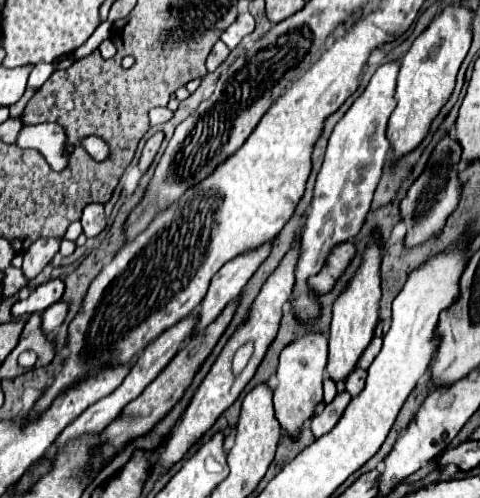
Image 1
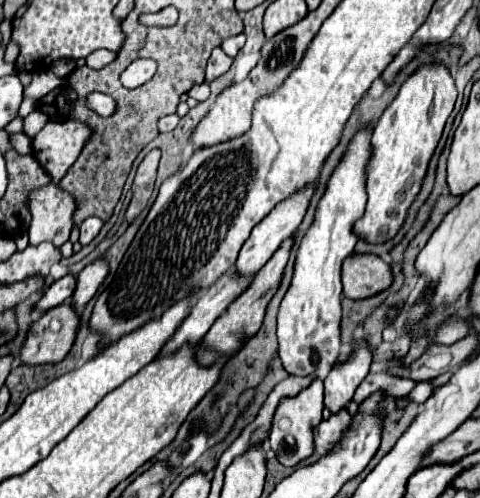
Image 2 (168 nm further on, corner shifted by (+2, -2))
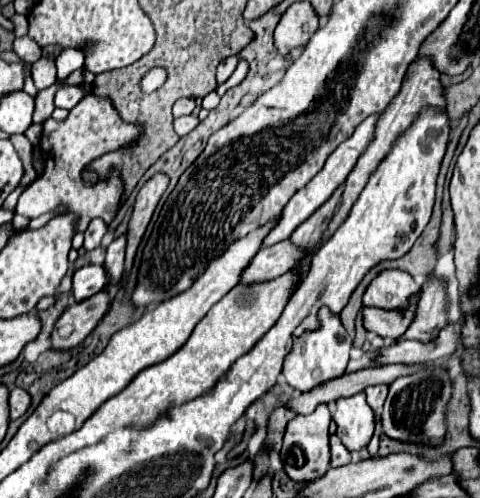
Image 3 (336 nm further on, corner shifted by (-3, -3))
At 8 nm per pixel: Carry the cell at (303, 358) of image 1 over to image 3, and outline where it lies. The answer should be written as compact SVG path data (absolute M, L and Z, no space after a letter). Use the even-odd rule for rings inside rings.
M318 404L312 414L298 414L294 416L284 432L284 442L280 450L280 458L284 464L284 472L294 482L314 482L324 476L330 464L330 448L328 448L328 424L330 424L330 410L328 404Z

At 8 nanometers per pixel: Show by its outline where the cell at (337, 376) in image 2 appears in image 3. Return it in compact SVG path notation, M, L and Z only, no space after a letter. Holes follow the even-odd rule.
M364 392L348 398L338 398L332 418L338 424L338 438L350 452L358 452L360 448L368 446L374 434L374 412L366 404Z

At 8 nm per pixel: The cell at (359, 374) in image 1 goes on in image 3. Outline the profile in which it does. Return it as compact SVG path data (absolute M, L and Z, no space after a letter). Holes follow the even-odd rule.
M380 384L380 386L368 386L366 390L366 396L368 396L368 404L372 410L380 410L384 406L384 400L388 396L388 386Z

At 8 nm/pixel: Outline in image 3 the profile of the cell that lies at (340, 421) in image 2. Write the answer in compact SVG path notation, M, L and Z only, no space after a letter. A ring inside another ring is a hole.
M336 434L330 436L330 454L332 454L332 460L330 460L332 466L344 466L352 460L350 450L340 442L340 438Z

